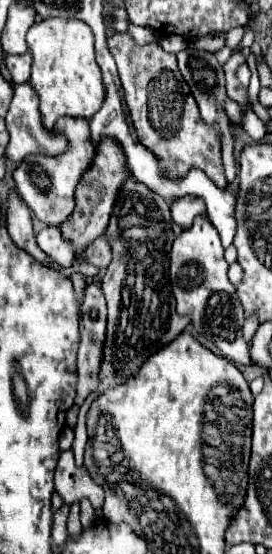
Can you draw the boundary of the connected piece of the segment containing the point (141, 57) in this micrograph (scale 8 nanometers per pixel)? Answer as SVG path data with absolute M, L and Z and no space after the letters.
M126 33L110 35L108 49L116 59L126 103L132 113L140 143L162 161L162 167L170 177L180 177L188 169L198 167L218 187L226 187L220 137L200 119L192 91L178 71L176 55L166 53L158 43L136 45Z

